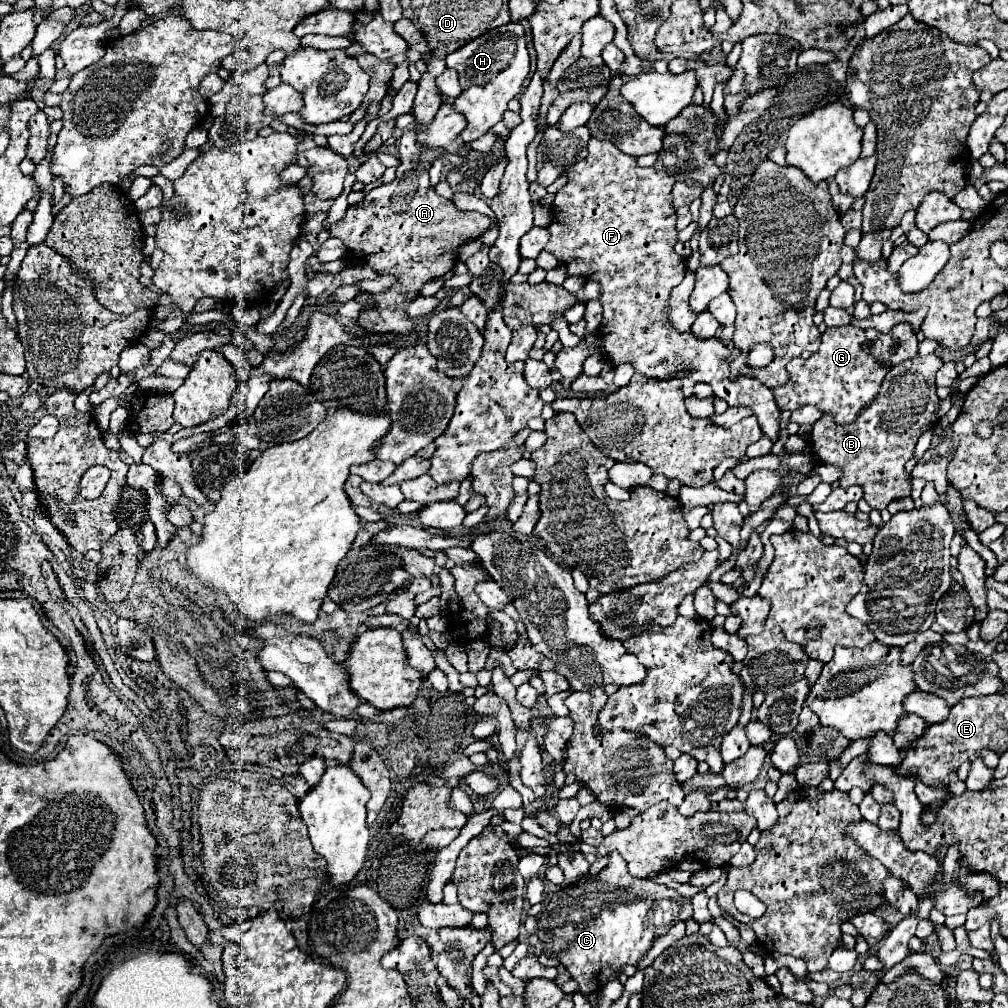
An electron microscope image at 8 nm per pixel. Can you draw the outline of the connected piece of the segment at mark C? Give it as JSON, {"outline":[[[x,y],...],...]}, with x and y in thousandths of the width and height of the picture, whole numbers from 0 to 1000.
{"outline":[[[605,845],[603,851],[603,859],[593,869],[585,869],[581,875],[577,871],[571,879],[563,879],[552,885],[534,911],[534,933],[538,935],[540,944],[558,954],[558,958],[575,976],[577,986],[593,984],[605,972],[605,968],[615,964],[619,956],[631,956],[635,950],[639,950],[647,938],[647,933],[661,927],[665,917],[671,913],[683,913],[687,909],[685,891],[679,891],[671,883],[647,873],[629,871],[613,845]]]}

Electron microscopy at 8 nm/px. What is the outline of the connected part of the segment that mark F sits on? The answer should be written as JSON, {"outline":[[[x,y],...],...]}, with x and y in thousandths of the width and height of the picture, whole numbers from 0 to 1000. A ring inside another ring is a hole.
{"outline":[[[587,137],[585,143],[583,143],[583,157],[581,159],[575,159],[573,163],[562,167],[558,173],[562,173],[563,181],[552,190],[552,196],[550,196],[550,210],[548,210],[548,222],[542,226],[546,230],[546,240],[542,242],[542,250],[546,250],[548,254],[552,254],[552,258],[556,262],[562,264],[562,274],[575,274],[575,276],[581,276],[581,278],[589,278],[595,282],[595,302],[599,306],[599,319],[595,323],[595,335],[597,335],[597,345],[599,345],[599,351],[603,353],[603,357],[609,361],[609,363],[615,363],[615,361],[627,361],[629,367],[633,371],[639,371],[643,375],[681,375],[681,373],[688,373],[688,379],[700,379],[706,383],[708,387],[708,393],[716,395],[722,399],[722,403],[744,403],[746,405],[746,411],[752,415],[754,419],[754,425],[758,429],[760,435],[764,435],[766,438],[772,438],[772,429],[774,429],[774,405],[772,401],[768,401],[768,391],[764,385],[760,385],[758,381],[754,381],[752,377],[748,375],[732,375],[730,379],[724,379],[722,377],[722,345],[714,339],[714,337],[694,337],[690,335],[687,329],[673,329],[671,325],[665,323],[663,319],[663,296],[665,296],[665,290],[669,284],[673,284],[677,280],[677,274],[681,270],[681,260],[675,252],[671,252],[669,248],[669,242],[673,240],[673,228],[671,228],[671,206],[667,204],[667,185],[671,181],[669,175],[665,175],[663,171],[659,169],[651,169],[651,167],[635,167],[631,163],[631,157],[627,155],[621,155],[617,153],[609,143],[605,141],[597,141],[593,137]]]}

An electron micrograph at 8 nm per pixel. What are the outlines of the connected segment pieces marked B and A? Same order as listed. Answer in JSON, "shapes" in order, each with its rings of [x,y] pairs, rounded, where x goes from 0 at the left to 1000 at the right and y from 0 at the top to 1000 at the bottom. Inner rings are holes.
{"shapes":[[[[921,351],[887,363],[879,371],[871,395],[847,419],[827,421],[825,413],[817,411],[804,429],[810,454],[835,466],[833,482],[855,482],[857,496],[869,506],[877,506],[885,496],[903,492],[903,472],[897,468],[897,460],[907,452],[911,435],[931,419],[929,405],[933,395],[929,393],[927,373],[935,361],[935,355]]],[[[401,131],[395,141],[395,151],[399,163],[393,169],[393,179],[371,187],[359,198],[359,204],[347,204],[343,214],[327,224],[327,234],[337,236],[345,246],[347,258],[357,258],[361,264],[377,274],[391,272],[393,282],[381,292],[355,290],[353,298],[361,304],[355,323],[367,331],[403,331],[411,325],[409,315],[403,313],[403,304],[413,294],[419,282],[440,274],[450,266],[454,258],[456,244],[476,236],[482,228],[492,224],[492,218],[478,214],[474,210],[452,210],[450,200],[435,194],[425,177],[425,163],[417,161],[419,147],[413,141],[413,131]],[[369,296],[369,302],[365,298]],[[377,312],[377,313],[373,313]]]]}

